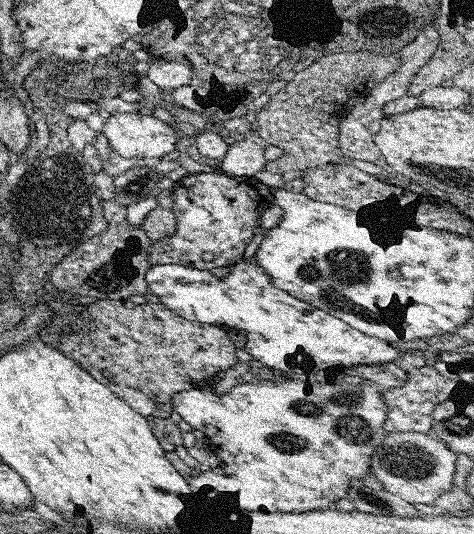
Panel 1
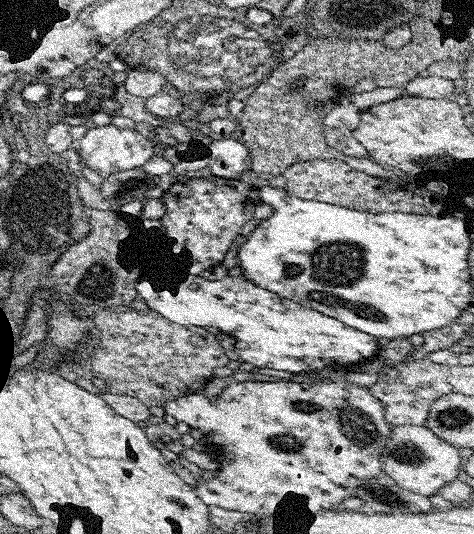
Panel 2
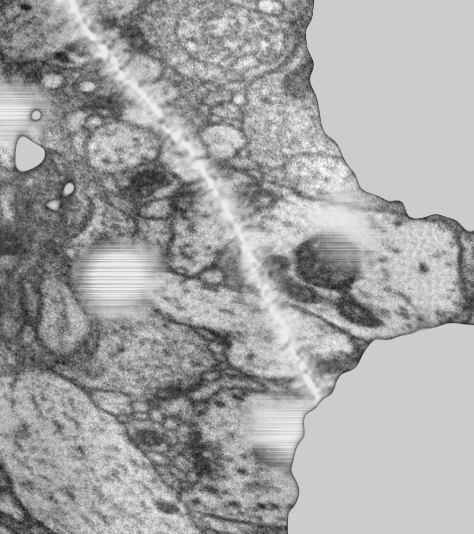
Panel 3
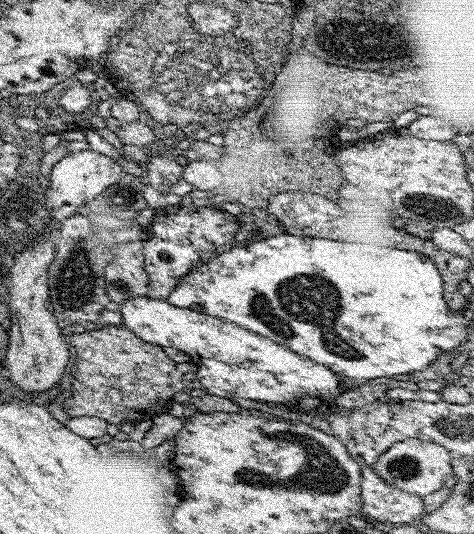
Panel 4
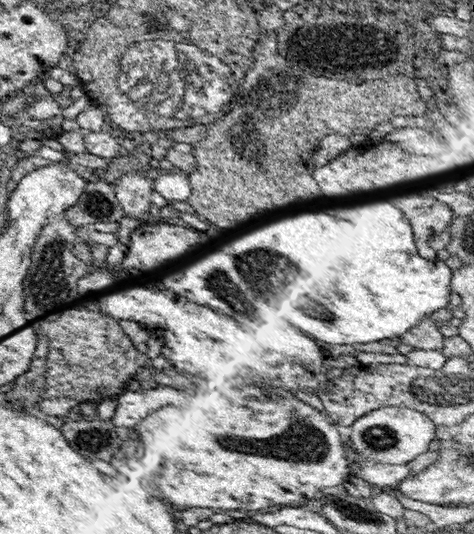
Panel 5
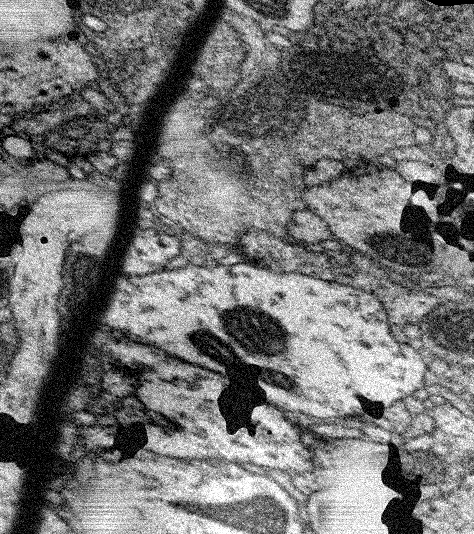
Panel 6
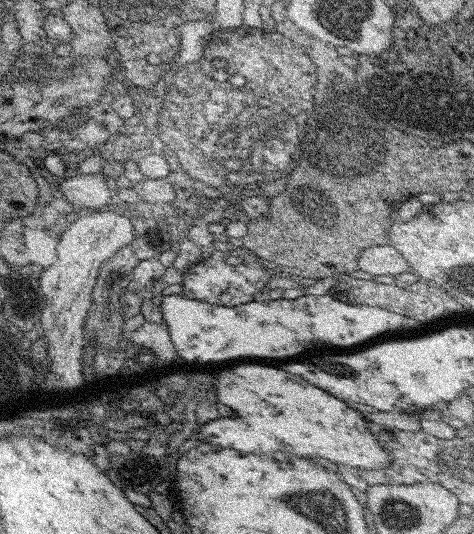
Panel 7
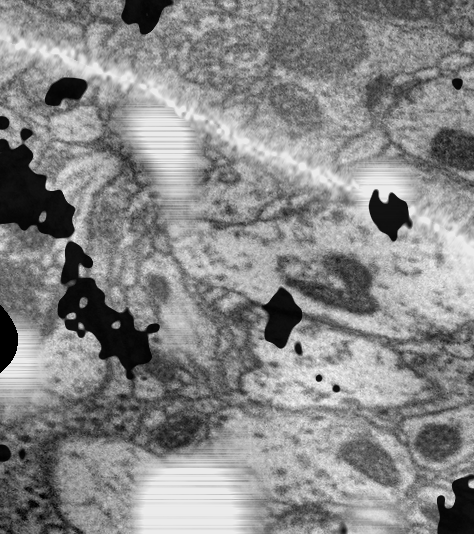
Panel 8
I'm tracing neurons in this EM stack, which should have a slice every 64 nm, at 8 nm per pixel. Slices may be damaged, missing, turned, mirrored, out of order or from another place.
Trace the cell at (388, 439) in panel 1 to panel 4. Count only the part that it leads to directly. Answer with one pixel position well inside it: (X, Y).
(380, 502)

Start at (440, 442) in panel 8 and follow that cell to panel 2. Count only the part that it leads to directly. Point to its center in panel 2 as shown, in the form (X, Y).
(457, 419)

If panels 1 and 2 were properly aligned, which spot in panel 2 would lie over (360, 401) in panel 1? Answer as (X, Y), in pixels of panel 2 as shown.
(358, 396)

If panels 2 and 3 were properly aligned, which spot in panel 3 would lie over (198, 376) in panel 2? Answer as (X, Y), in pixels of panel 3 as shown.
(189, 378)

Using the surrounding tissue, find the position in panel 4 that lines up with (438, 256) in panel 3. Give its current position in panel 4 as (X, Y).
(422, 289)

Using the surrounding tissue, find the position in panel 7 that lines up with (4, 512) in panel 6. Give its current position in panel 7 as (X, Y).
(23, 485)

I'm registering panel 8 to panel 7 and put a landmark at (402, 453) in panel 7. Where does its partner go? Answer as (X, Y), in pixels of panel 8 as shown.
(435, 379)

